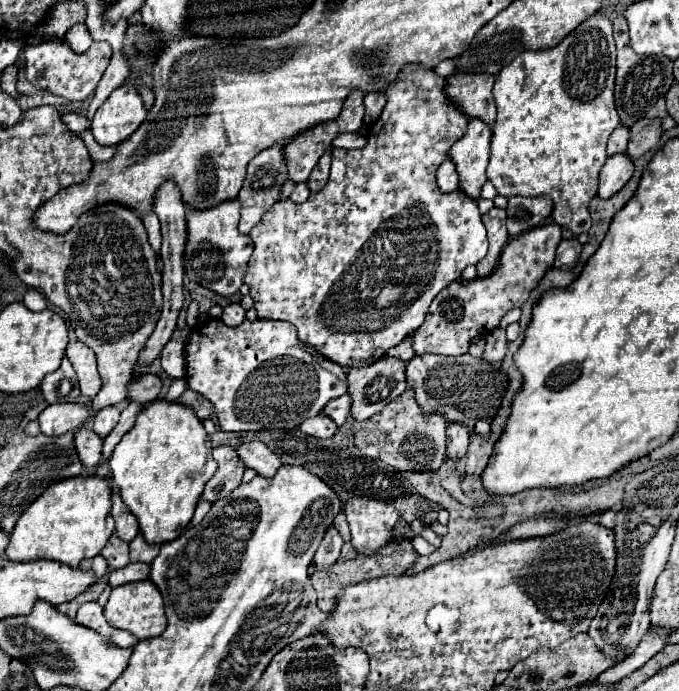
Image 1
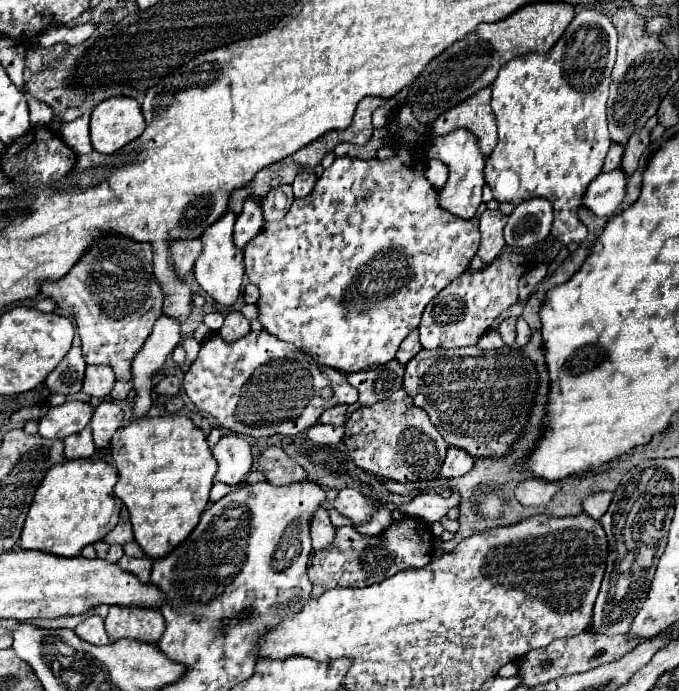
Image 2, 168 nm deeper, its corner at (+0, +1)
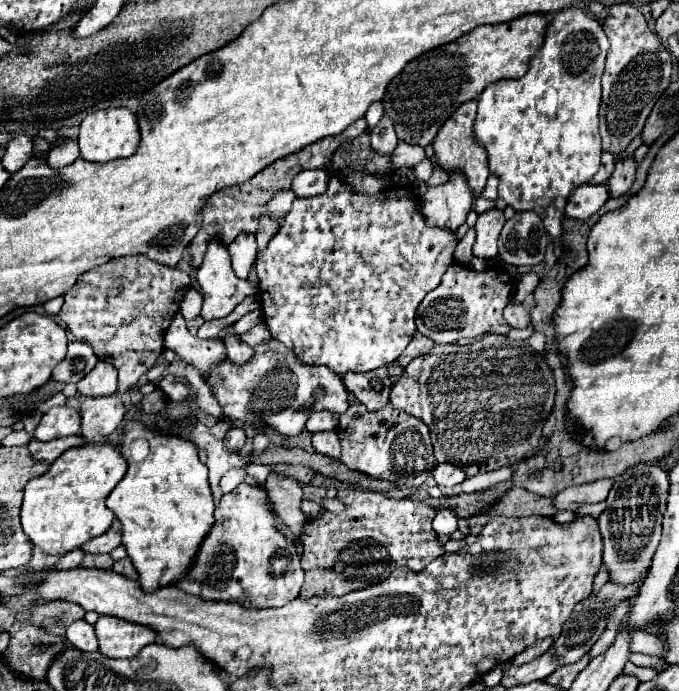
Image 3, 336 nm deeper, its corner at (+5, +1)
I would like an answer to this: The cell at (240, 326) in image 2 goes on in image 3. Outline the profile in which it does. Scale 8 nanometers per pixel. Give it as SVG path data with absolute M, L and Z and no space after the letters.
M229 333L229 335L225 335L221 341L225 343L227 357L229 357L233 363L247 363L249 357L253 355L253 347L245 345L237 333Z

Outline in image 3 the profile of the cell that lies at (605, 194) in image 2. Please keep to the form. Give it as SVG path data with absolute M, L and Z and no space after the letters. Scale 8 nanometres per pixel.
M585 183L569 195L565 215L573 219L587 219L593 213L597 213L607 203L607 199L609 199L609 189L605 183L599 185Z

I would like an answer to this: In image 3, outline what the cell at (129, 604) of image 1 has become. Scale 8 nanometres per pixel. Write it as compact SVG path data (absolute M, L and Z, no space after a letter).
M101 615L95 633L99 639L99 651L105 657L127 659L139 653L141 647L157 641L157 633L151 627L137 625L119 617Z

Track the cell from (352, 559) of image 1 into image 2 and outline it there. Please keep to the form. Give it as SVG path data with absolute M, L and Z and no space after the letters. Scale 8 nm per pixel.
M418 517L394 519L380 535L360 535L354 527L340 527L336 529L336 537L330 547L316 551L308 565L308 577L314 585L312 597L320 597L324 591L334 587L368 587L402 569L424 567L430 563L432 553L430 525Z

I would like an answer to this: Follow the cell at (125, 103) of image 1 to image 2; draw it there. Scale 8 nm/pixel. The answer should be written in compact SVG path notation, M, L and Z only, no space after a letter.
M112 97L90 115L90 141L94 151L110 155L140 137L144 117L132 97Z

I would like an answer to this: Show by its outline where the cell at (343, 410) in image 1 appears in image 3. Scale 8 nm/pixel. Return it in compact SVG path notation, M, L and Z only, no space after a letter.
M313 411L313 415L307 419L307 431L335 431L339 423L339 415L333 411Z

